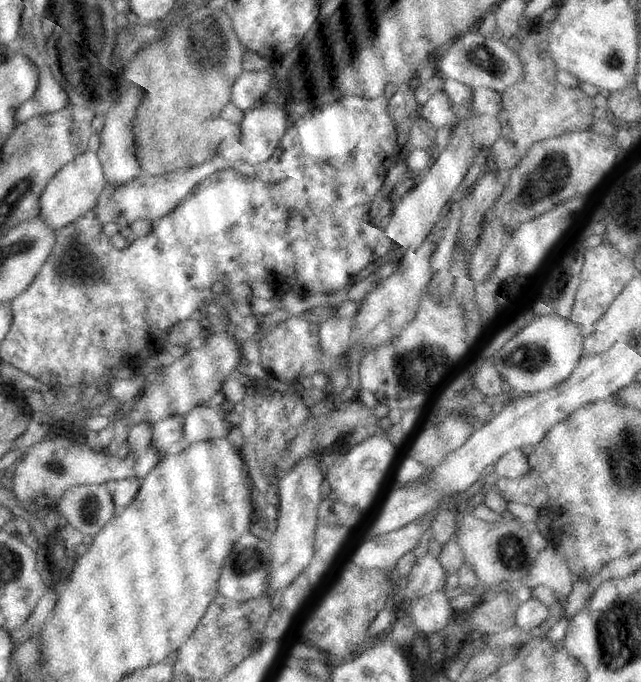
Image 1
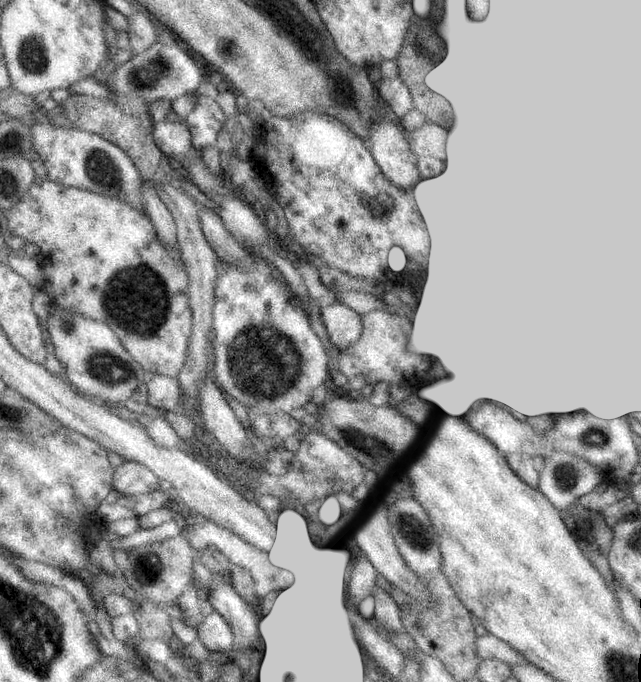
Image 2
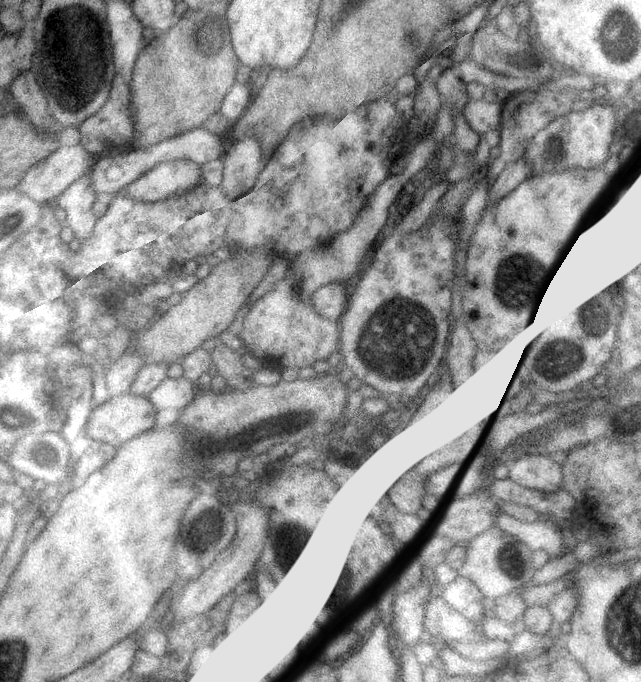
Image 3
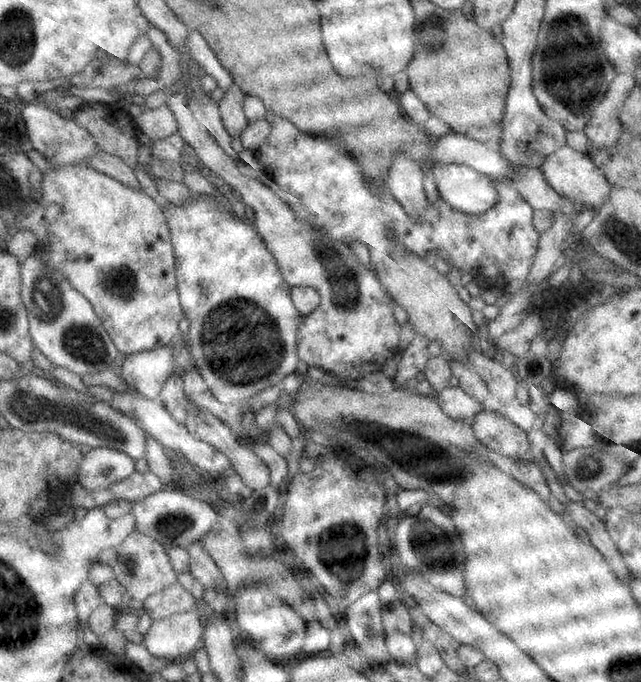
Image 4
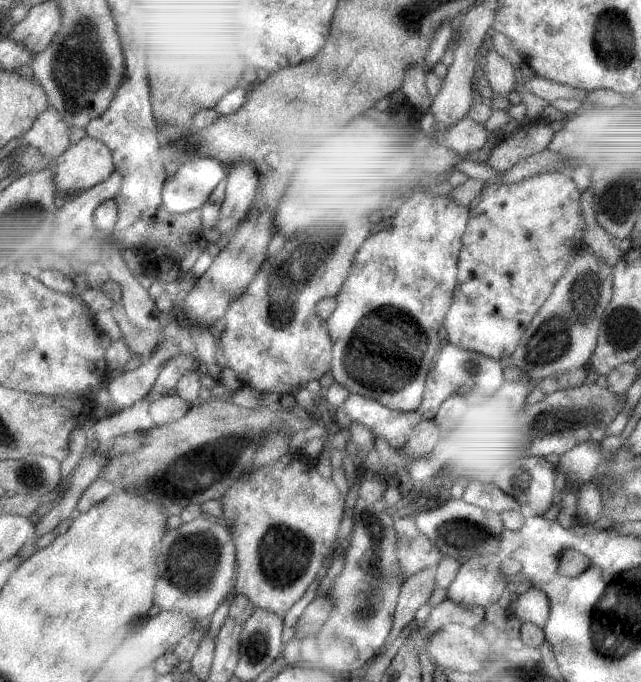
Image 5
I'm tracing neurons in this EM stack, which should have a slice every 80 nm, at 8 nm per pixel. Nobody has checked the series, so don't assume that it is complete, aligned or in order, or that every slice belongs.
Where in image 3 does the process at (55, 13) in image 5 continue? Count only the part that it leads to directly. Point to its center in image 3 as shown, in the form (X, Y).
(14, 55)

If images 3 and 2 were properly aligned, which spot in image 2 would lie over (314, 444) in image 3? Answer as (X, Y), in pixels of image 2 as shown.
(355, 471)

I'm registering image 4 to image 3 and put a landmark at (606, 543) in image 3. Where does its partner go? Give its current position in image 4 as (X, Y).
(38, 532)

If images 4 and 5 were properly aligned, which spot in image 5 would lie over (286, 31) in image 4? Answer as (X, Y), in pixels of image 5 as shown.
(366, 22)

